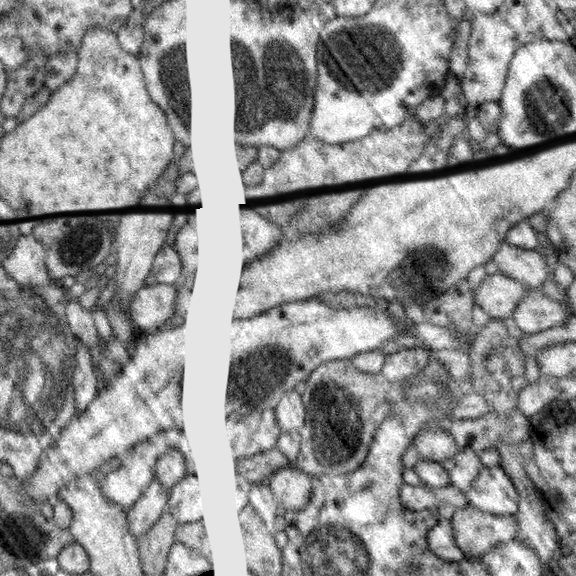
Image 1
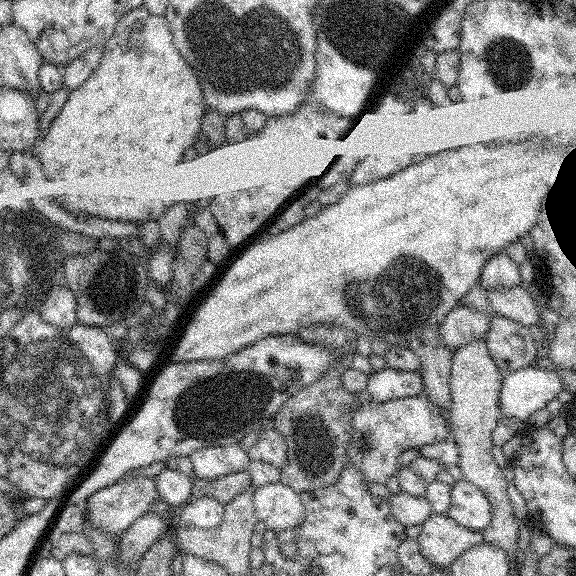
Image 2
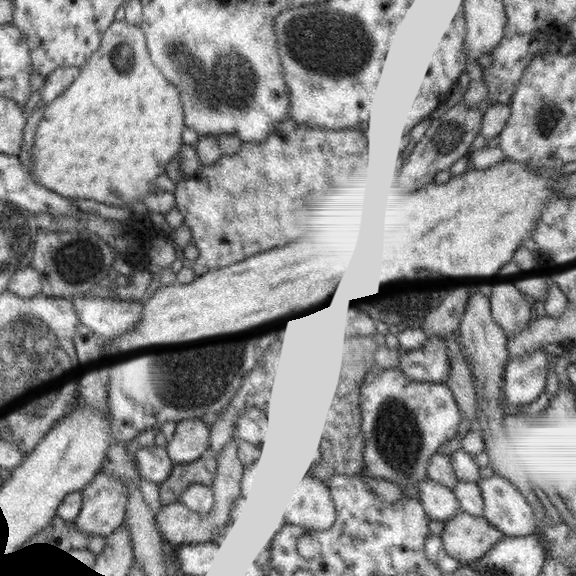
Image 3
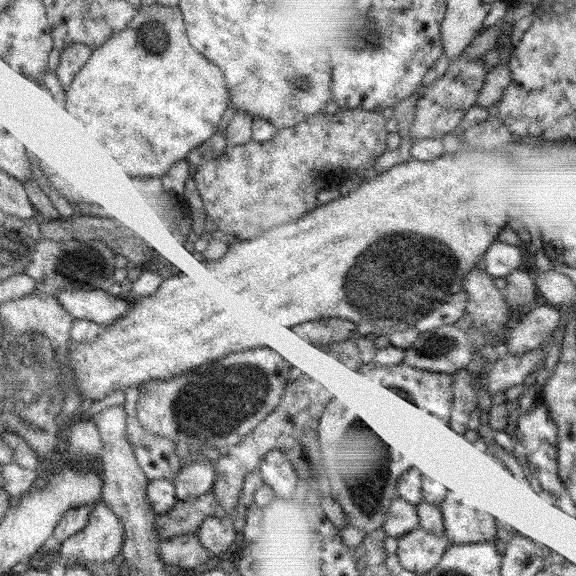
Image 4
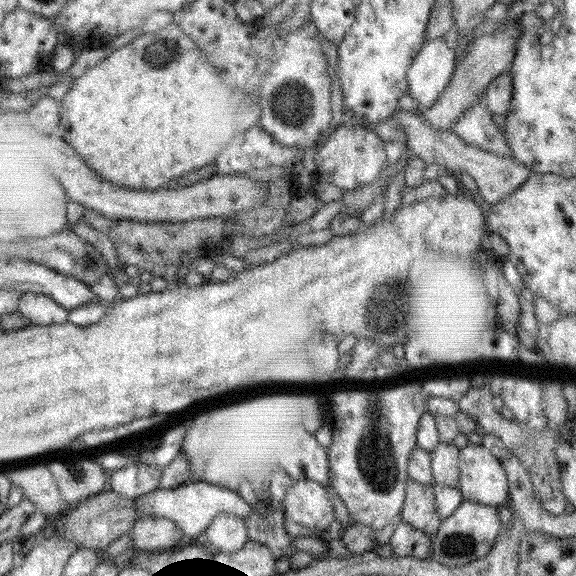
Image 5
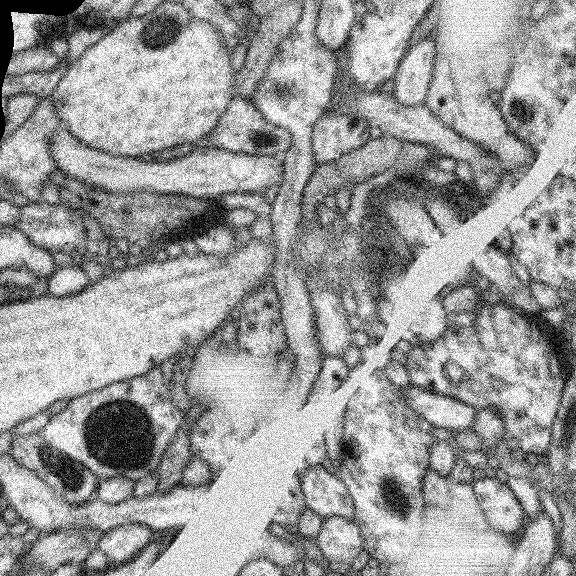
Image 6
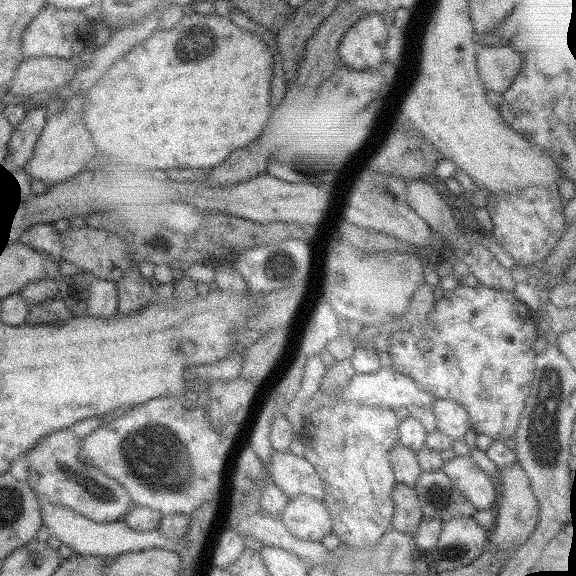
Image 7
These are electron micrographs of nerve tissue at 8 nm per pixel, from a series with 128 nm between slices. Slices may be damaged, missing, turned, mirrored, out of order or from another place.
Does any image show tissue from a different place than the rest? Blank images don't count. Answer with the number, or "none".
none

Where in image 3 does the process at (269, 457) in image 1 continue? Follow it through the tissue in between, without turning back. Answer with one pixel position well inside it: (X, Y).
(203, 472)

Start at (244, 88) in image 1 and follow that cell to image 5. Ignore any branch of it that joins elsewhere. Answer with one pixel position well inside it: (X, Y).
(289, 71)

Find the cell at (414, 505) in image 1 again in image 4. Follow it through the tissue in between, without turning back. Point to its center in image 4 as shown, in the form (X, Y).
(401, 518)

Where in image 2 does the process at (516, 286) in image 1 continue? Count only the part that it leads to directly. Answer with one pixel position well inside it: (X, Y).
(464, 325)

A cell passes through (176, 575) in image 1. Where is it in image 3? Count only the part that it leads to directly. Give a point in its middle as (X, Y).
(202, 560)

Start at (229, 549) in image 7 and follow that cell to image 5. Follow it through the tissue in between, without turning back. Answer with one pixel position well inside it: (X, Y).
(228, 534)

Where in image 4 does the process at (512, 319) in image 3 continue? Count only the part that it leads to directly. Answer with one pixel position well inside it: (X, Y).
(523, 294)

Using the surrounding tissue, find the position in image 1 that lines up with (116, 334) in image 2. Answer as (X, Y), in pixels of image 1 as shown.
(76, 282)

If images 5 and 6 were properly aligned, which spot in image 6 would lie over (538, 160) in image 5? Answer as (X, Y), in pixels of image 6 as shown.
(527, 140)

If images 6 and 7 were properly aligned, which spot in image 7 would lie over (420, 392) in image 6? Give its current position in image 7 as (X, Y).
(394, 377)

